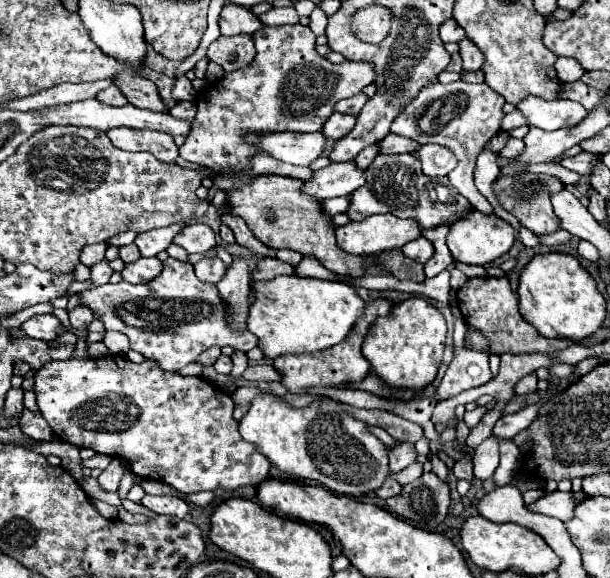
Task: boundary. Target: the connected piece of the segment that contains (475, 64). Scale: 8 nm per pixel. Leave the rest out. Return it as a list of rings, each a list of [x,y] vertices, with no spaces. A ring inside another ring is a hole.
[[[468,39],[460,41],[460,57],[462,57],[462,67],[464,71],[478,71],[482,69],[484,63],[484,55],[480,53],[478,47],[474,47],[472,43],[468,43]]]

